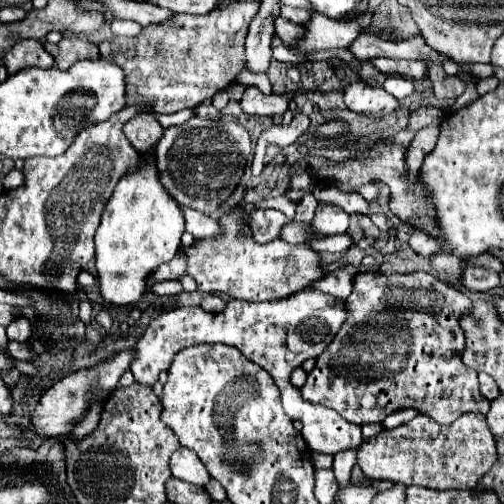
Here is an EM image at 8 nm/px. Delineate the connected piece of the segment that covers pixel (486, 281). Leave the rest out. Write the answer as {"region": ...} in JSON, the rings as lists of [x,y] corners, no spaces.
{"region":[[[467,267],[461,275],[461,283],[469,291],[491,291],[499,287],[499,275],[485,267]]]}

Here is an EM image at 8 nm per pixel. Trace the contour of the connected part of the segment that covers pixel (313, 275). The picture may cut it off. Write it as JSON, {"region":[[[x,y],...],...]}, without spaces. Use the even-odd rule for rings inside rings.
{"region":[[[247,213],[231,215],[219,219],[225,229],[221,239],[203,239],[187,249],[187,273],[197,281],[199,291],[229,295],[233,299],[259,303],[259,301],[279,301],[291,297],[293,293],[305,291],[315,281],[323,277],[323,265],[319,253],[307,245],[289,245],[283,239],[275,239],[267,245],[253,241]]]}

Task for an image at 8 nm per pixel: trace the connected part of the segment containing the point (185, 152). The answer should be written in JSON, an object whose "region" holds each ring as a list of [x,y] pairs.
{"region":[[[191,117],[183,125],[165,129],[155,153],[161,183],[175,201],[201,213],[213,213],[237,187],[251,153],[251,139],[247,129],[235,121]]]}

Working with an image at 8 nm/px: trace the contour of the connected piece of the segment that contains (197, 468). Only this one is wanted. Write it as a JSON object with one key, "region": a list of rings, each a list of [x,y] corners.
{"region":[[[179,447],[171,457],[171,473],[183,481],[195,483],[195,485],[207,485],[209,473],[203,463],[199,463],[199,457],[185,447]]]}

